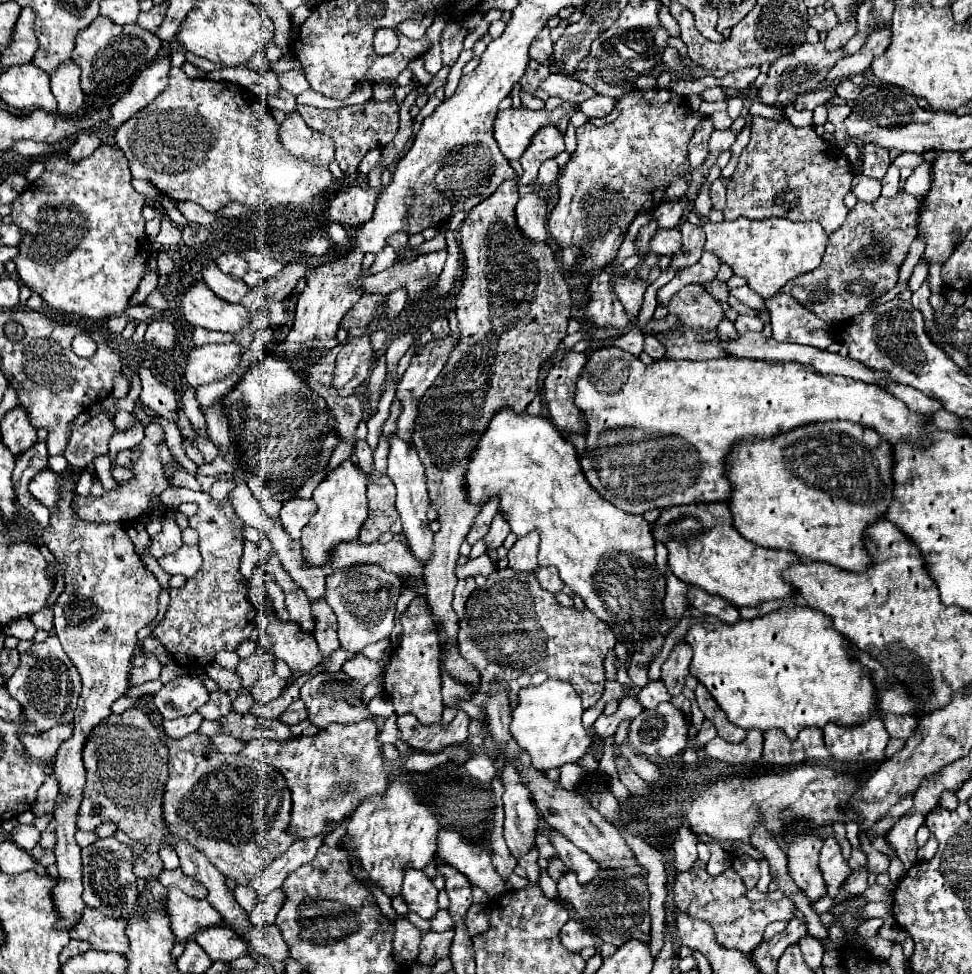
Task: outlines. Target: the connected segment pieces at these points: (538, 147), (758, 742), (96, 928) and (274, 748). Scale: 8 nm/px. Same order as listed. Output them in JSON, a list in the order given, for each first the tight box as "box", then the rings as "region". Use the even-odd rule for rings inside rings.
[{"box":[519,125,565,185],"region":[[[543,125],[537,135],[533,135],[527,151],[521,155],[521,165],[523,165],[523,177],[519,179],[521,185],[531,185],[537,179],[537,171],[539,165],[549,159],[559,155],[561,151],[565,151],[565,143],[563,143],[563,135],[557,131],[555,125]]]},{"box":[705,729,763,765],"region":[[[751,729],[745,741],[741,743],[729,743],[721,737],[715,737],[705,745],[705,753],[713,759],[719,759],[731,765],[755,763],[763,753],[763,733],[759,729]]]},{"box":[69,907,129,955],"region":[[[87,907],[69,935],[73,939],[89,941],[95,951],[115,951],[123,955],[129,951],[125,925],[127,921],[123,919],[109,919],[107,915],[101,915],[101,911]]]},{"box":[241,715,387,839],"region":[[[373,715],[351,725],[331,723],[315,737],[299,735],[285,743],[273,739],[249,741],[241,753],[283,773],[293,799],[289,831],[299,839],[333,831],[335,823],[349,815],[349,811],[353,811],[363,797],[381,793],[387,787],[387,775],[383,769],[383,755],[377,741],[377,725]]]}]

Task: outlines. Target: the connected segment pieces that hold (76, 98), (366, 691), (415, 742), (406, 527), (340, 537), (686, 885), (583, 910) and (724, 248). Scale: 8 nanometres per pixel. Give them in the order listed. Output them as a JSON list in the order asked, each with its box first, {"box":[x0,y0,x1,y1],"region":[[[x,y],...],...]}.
[{"box":[51,63,83,117],"region":[[[63,63],[51,75],[51,91],[57,99],[57,109],[61,115],[71,117],[83,107],[83,91],[79,87],[79,73],[75,63]]]},{"box":[363,673,383,707],"region":[[[383,673],[374,679],[371,683],[367,684],[363,689],[363,703],[365,707],[368,702],[383,690]]]},{"box":[397,711,471,753],"region":[[[457,711],[455,719],[447,725],[423,725],[413,715],[401,715],[397,717],[397,727],[399,727],[401,739],[409,747],[437,753],[451,745],[463,743],[469,737],[467,733],[469,721],[471,717],[465,711]]]},{"box":[387,435,433,561],"region":[[[387,435],[387,443],[389,443],[387,475],[391,477],[391,481],[397,487],[397,511],[399,511],[399,517],[403,521],[403,533],[407,537],[407,545],[409,545],[411,553],[417,559],[427,561],[429,555],[431,555],[433,531],[429,529],[429,519],[427,519],[429,495],[427,495],[427,487],[425,487],[423,465],[419,461],[419,455],[417,455],[417,449],[413,447],[413,443],[407,443],[407,441],[403,441],[397,435]]]},{"box":[301,459,367,567],"region":[[[347,459],[337,469],[333,469],[313,491],[313,501],[319,507],[313,519],[303,527],[301,545],[303,545],[303,559],[309,567],[325,567],[331,561],[331,555],[339,543],[355,541],[359,535],[361,525],[367,519],[367,475],[353,467]]]},{"box":[673,867,795,953],"region":[[[731,867],[717,877],[711,877],[705,869],[679,873],[673,883],[675,907],[679,911],[683,911],[685,915],[693,919],[707,921],[715,931],[717,943],[721,943],[723,947],[729,947],[741,953],[751,953],[761,943],[761,933],[765,931],[769,923],[789,921],[795,917],[795,903],[789,897],[783,897],[775,903],[769,903],[769,901],[751,903],[747,901],[745,891],[747,887],[741,883],[741,877]]]},{"box":[557,869,651,947],"region":[[[601,869],[599,877],[587,885],[581,885],[577,881],[577,875],[573,875],[573,871],[565,871],[561,875],[561,879],[557,881],[557,891],[559,891],[559,899],[567,905],[571,903],[571,907],[579,913],[579,919],[585,921],[591,929],[597,931],[597,935],[605,941],[611,943],[615,947],[619,947],[621,943],[629,941],[629,939],[639,939],[643,943],[649,941],[649,933],[651,933],[651,915],[649,915],[649,899],[651,893],[647,889],[647,881],[639,875],[627,875],[623,869]]]},{"box":[703,217,827,299],"region":[[[739,217],[735,221],[703,221],[707,233],[705,251],[715,253],[721,263],[727,263],[735,275],[747,279],[747,285],[763,299],[773,297],[789,279],[813,271],[823,257],[827,235],[817,221],[793,223],[789,219],[761,219],[751,221]]]}]

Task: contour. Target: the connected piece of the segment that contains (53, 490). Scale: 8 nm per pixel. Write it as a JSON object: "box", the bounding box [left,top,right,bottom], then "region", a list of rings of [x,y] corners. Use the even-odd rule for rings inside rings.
{"box":[29,469,61,511],"region":[[[45,469],[41,473],[37,473],[31,483],[29,483],[29,491],[33,497],[37,497],[49,511],[57,511],[57,503],[61,499],[59,495],[61,489],[61,479],[57,473],[53,473],[51,469]]]}

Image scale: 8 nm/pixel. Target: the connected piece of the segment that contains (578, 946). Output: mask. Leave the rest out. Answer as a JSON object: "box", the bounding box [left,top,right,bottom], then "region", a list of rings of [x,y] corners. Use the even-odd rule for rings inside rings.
{"box":[559,919,595,951],"region":[[[569,919],[563,927],[561,927],[561,933],[559,933],[559,939],[563,943],[565,949],[569,951],[581,951],[585,947],[595,947],[595,939],[587,933],[587,929],[575,921],[575,919]]]}

